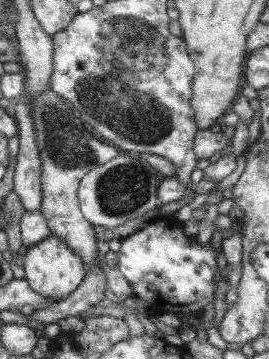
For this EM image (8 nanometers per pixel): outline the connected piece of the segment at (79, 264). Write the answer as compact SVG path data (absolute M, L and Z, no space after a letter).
M50 233L47 239L43 239L37 245L27 249L22 267L25 271L24 279L29 283L31 289L43 297L55 299L55 302L71 295L81 285L86 275L85 263L81 261L79 255L68 247L63 239L55 237L53 233Z

